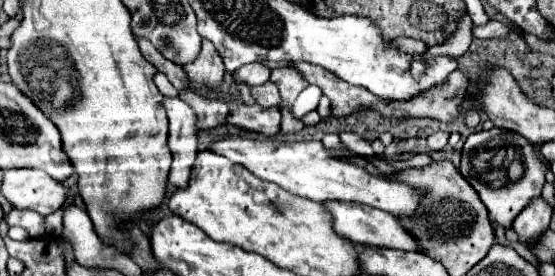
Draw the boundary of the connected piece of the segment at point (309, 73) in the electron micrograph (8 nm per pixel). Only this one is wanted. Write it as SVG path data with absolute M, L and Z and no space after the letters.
M288 63L288 67L294 67L296 71L300 71L308 83L318 85L324 91L324 95L330 97L332 101L330 117L346 117L350 113L356 113L360 107L364 107L362 87L346 85L346 81L334 77L330 71L312 63Z

